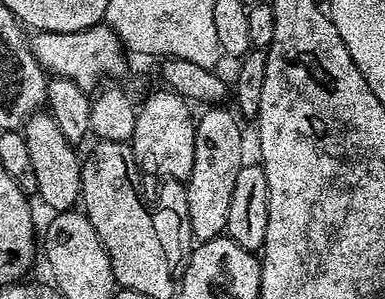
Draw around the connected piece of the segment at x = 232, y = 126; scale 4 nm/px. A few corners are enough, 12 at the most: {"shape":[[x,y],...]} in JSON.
{"shape":[[198,115],[185,222],[199,242],[227,229],[245,164],[240,119]]}

